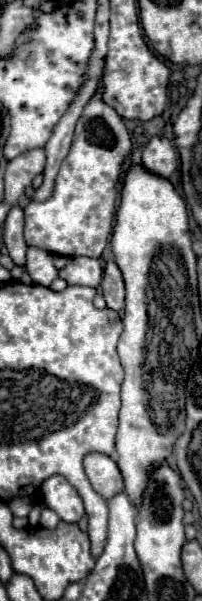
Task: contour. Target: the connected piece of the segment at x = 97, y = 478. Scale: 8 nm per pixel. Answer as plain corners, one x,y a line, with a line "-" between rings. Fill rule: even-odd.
101,453
87,455
83,467
85,467
85,473
87,473
93,489
101,497
111,499
111,497
115,497
115,495
125,491
121,471
119,471
117,463
111,457
101,455

